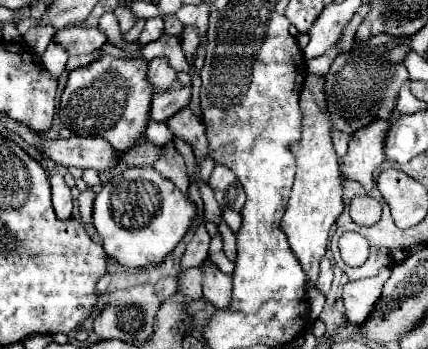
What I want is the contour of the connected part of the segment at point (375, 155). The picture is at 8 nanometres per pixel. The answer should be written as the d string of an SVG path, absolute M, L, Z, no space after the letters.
M373 121L351 135L349 151L341 161L341 173L345 179L357 181L367 191L373 189L373 171L385 161L385 133L389 121Z

